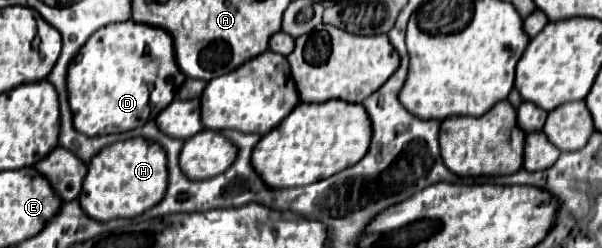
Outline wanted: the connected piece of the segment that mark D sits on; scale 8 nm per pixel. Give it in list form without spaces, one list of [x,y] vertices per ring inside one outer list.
[[[136,21],[112,23],[98,29],[88,43],[80,49],[68,67],[68,95],[74,113],[74,127],[86,137],[124,133],[154,121],[158,113],[176,99],[176,89],[186,81],[186,75],[176,65],[174,41],[168,31],[152,25],[140,25]]]

